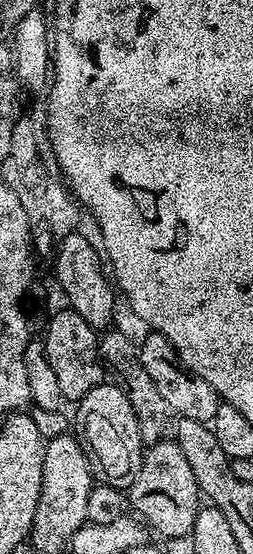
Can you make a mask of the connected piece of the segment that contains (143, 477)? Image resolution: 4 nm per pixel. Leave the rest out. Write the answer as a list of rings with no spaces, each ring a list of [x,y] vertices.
[[[177,440],[157,441],[143,452],[142,466],[128,490],[128,505],[153,532],[155,529],[162,537],[189,538],[193,534],[200,494],[196,475],[192,475],[192,467],[188,467],[188,459],[184,459],[184,451],[180,451]]]

